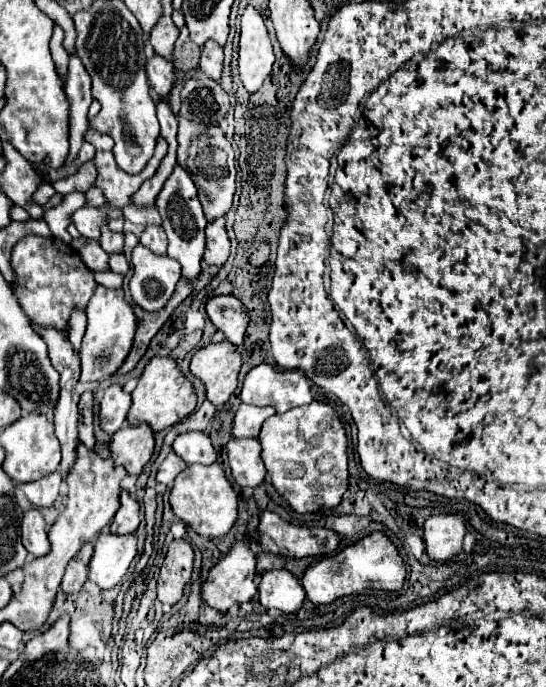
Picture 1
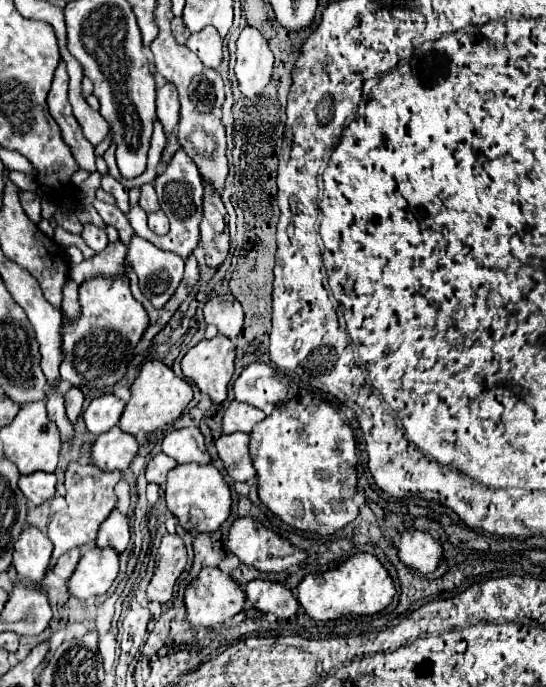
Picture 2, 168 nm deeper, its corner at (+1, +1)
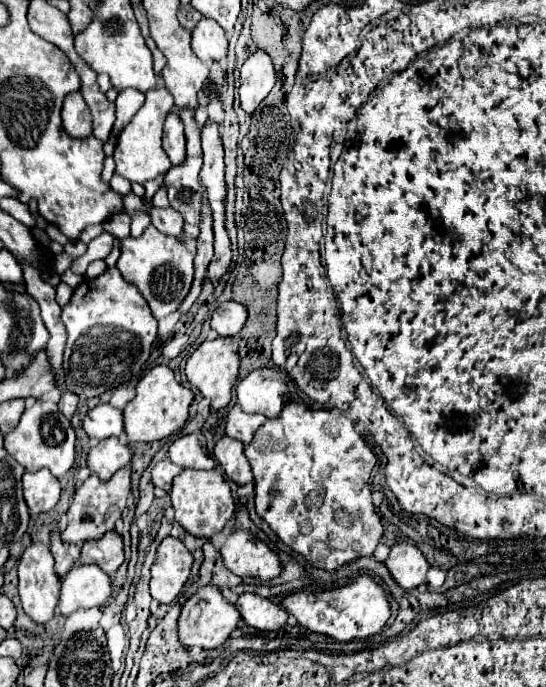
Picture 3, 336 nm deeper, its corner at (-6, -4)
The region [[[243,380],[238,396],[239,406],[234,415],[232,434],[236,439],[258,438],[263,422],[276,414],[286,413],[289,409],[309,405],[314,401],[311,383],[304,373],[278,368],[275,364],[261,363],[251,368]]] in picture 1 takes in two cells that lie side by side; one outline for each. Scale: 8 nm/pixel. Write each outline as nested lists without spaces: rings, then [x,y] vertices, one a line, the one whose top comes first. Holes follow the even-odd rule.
[[[267,362],[251,368],[244,379],[238,401],[248,405],[272,406],[275,408],[276,414],[286,413],[289,409],[309,405],[314,401],[310,389],[311,383],[306,375],[299,371],[284,370]]]
[[[239,402],[234,415],[232,434],[236,439],[258,438],[263,422],[276,415],[272,406],[248,405]]]

